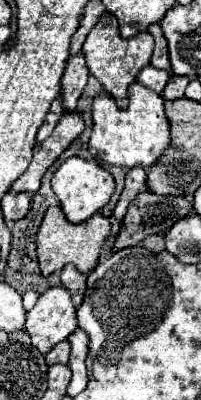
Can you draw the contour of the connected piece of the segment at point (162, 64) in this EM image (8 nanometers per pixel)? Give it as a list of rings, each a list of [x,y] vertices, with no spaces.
[[[152,24],[152,26],[148,28],[148,32],[154,36],[154,42],[156,42],[150,64],[152,64],[152,66],[156,66],[156,68],[160,68],[160,70],[170,72],[170,58],[168,58],[166,38],[164,38],[164,34],[162,34],[162,30],[160,30],[160,24]]]

